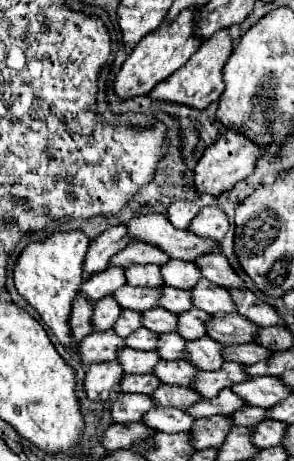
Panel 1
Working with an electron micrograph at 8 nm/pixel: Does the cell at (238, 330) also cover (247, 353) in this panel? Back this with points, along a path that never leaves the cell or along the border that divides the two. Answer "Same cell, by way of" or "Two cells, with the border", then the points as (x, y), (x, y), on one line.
Two cells, with the border (225, 345), (228, 345), (229, 347), (236, 347), (242, 344), (247, 344), (255, 341)

